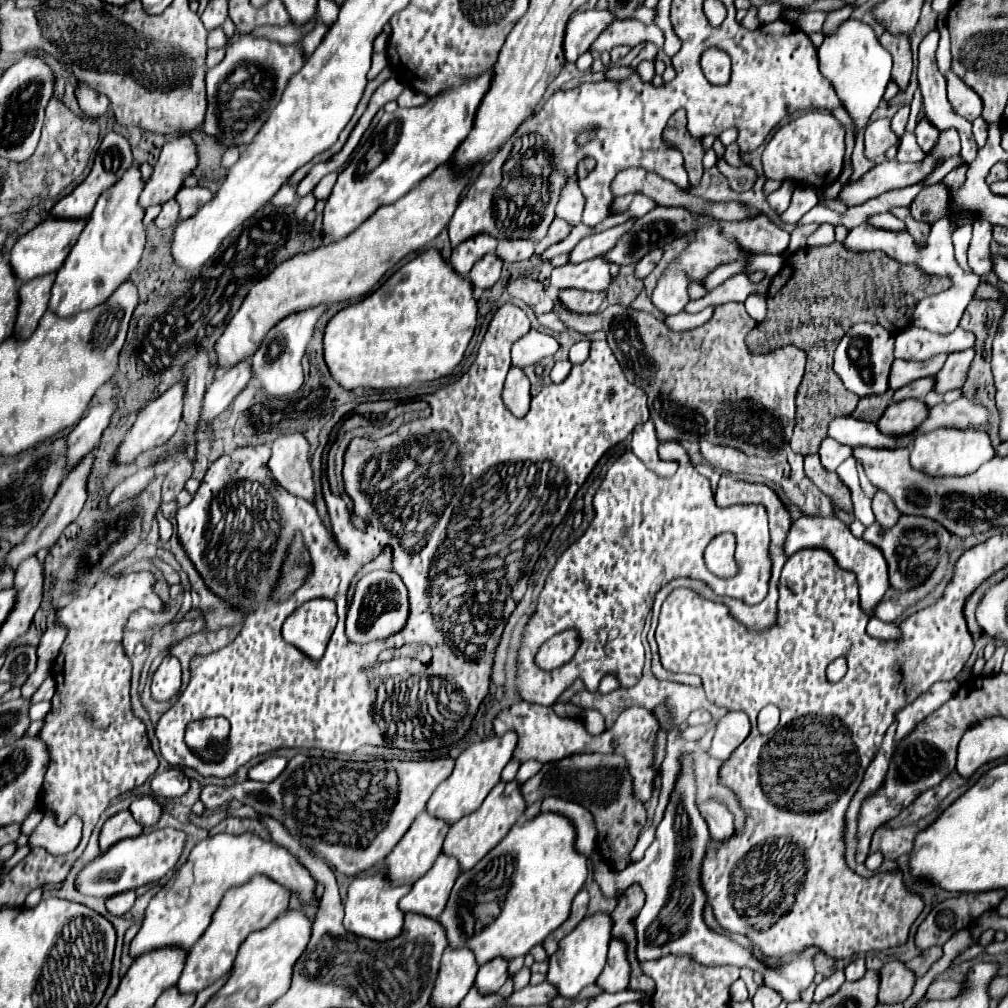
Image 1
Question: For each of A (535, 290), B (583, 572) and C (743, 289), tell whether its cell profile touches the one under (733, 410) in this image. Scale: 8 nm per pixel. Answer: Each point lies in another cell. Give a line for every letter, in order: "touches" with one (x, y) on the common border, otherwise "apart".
A: touches (552, 301)
B: touches (671, 439)
C: touches (728, 301)

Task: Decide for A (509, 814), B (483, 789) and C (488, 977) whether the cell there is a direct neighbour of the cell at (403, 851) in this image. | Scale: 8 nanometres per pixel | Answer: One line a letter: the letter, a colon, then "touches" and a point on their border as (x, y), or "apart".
A: touches (444, 838)
B: touches (437, 817)
C: apart

